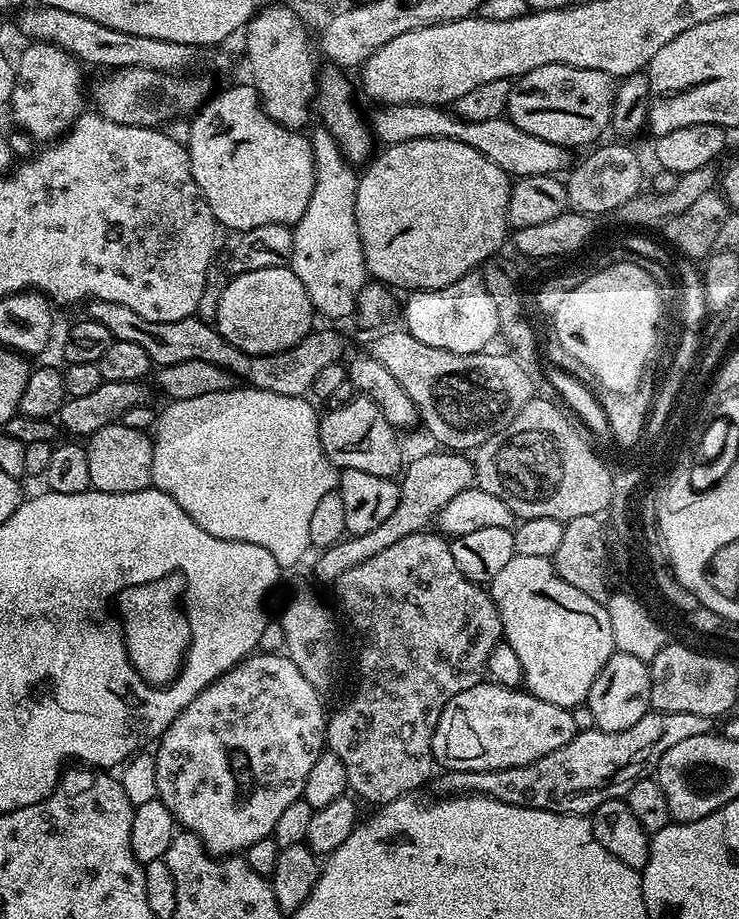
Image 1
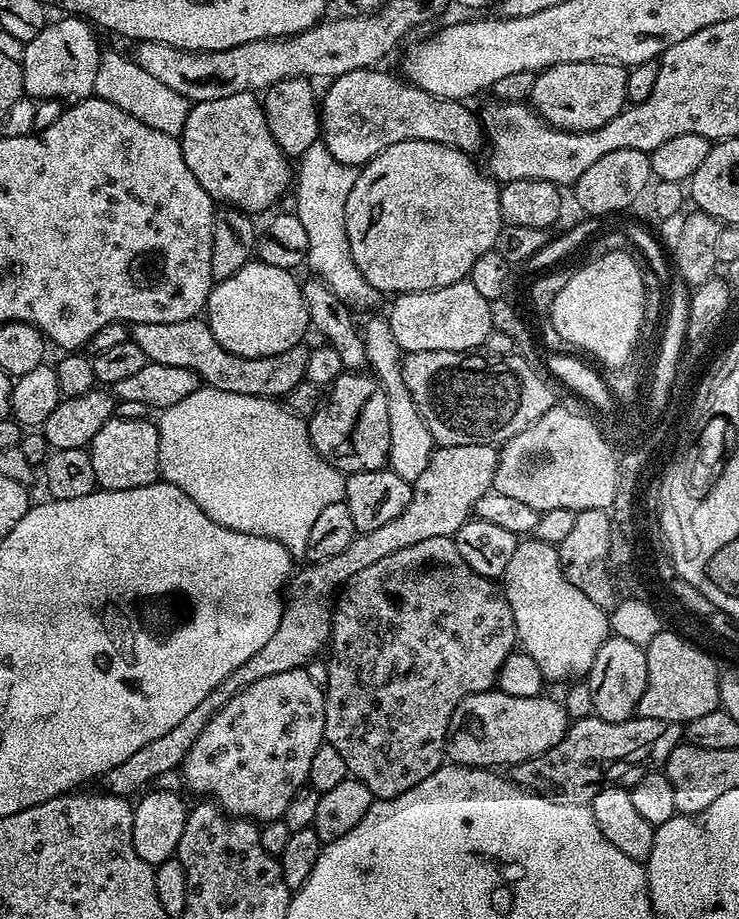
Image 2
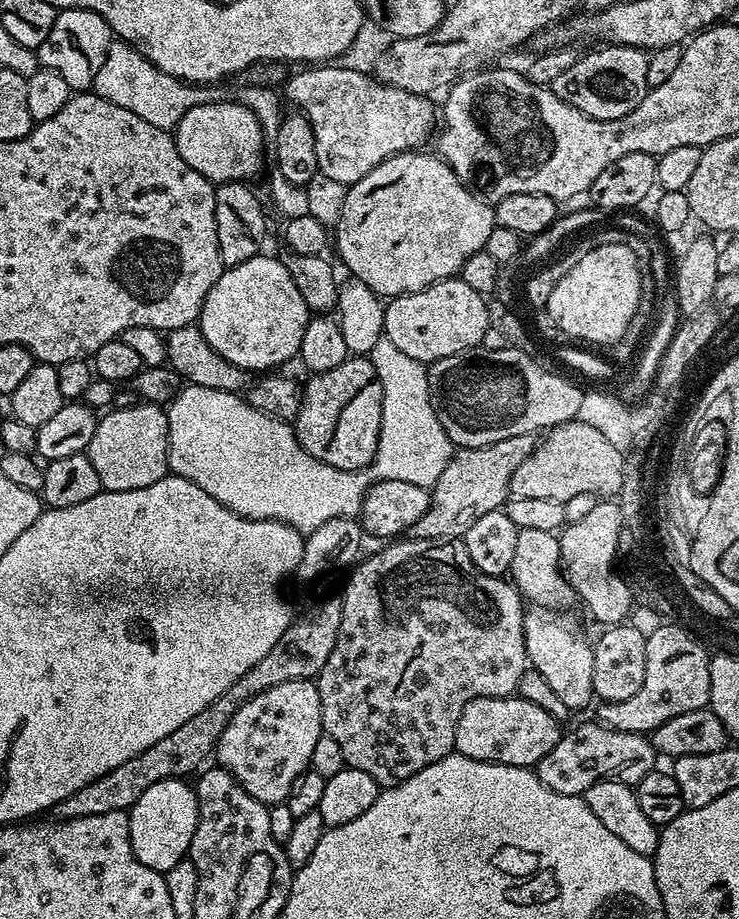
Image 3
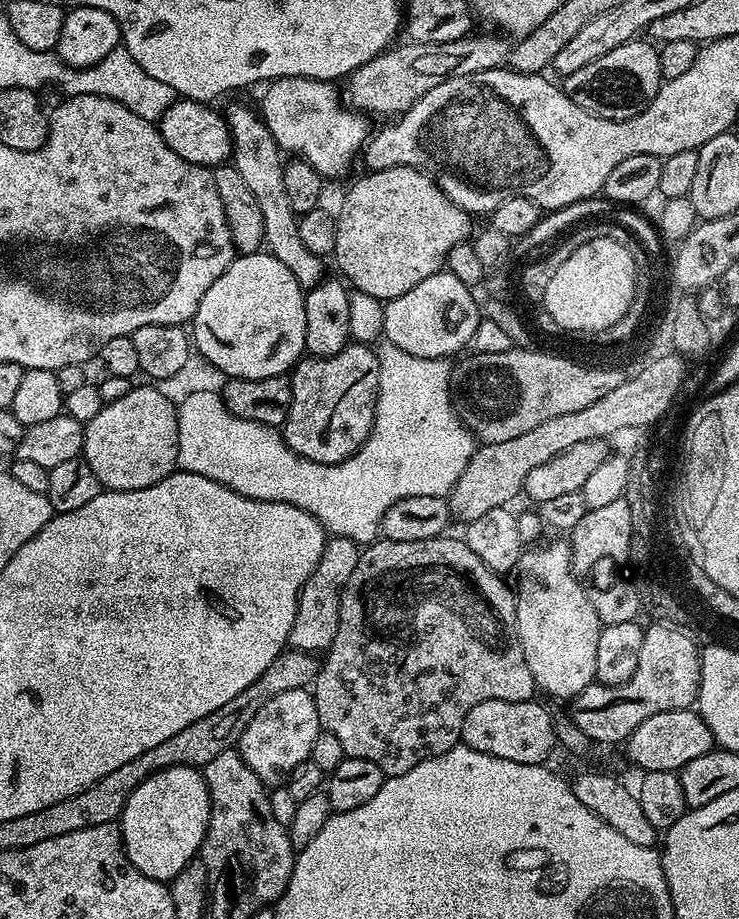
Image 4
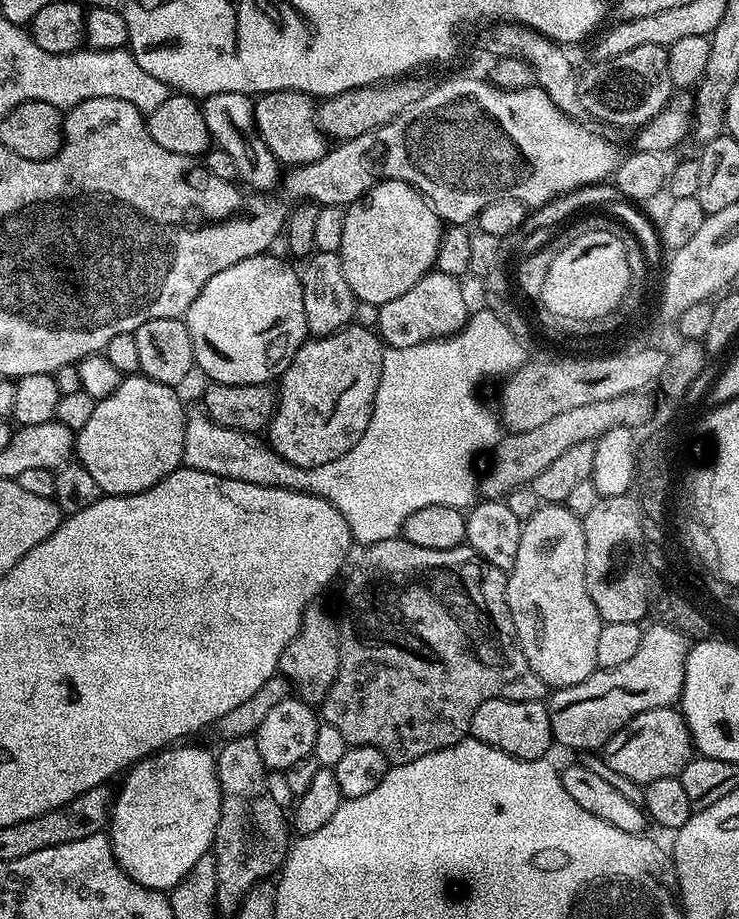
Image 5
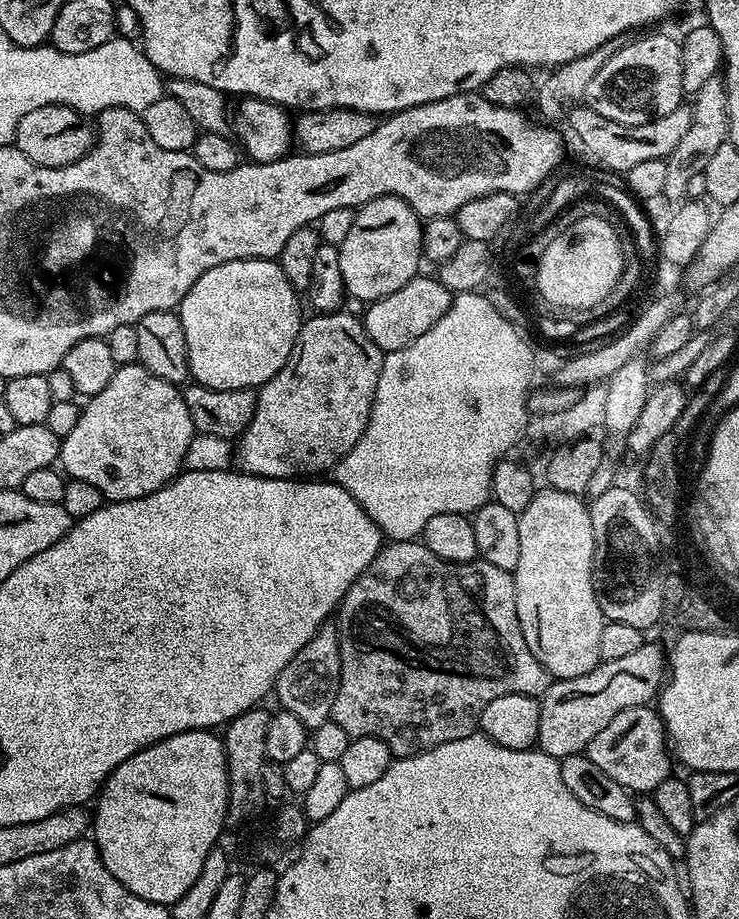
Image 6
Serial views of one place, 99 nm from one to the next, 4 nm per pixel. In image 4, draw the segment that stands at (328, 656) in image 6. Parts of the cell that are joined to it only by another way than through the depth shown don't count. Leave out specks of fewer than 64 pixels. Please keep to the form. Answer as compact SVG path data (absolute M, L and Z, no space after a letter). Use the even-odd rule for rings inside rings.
M332 536L325 543L322 558L318 558L318 566L306 578L300 591L300 599L296 602L294 626L290 626L288 648L298 652L313 654L327 653L334 642L334 634L338 634L338 618L340 617L340 595L344 587L352 582L354 566L358 566L361 545L355 544L345 536Z

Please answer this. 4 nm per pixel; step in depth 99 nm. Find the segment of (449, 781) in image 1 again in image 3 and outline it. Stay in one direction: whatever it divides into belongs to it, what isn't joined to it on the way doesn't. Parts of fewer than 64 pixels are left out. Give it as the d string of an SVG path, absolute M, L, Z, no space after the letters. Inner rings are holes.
M593 722L593 724L580 724L569 732L567 729L554 746L554 750L550 750L550 754L543 756L534 765L534 771L542 786L550 786L550 790L558 794L583 797L584 792L590 790L590 786L594 786L594 782L599 780L613 780L634 786L647 772L657 767L656 760L658 761L656 747L645 733L619 732L613 728L605 728L599 722Z

